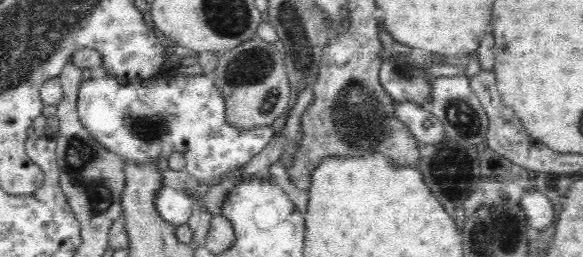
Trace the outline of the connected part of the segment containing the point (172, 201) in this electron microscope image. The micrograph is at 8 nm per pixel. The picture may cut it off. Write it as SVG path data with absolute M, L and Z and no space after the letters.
M164 187L156 195L156 210L164 220L178 227L187 224L192 216L192 198L183 190Z

